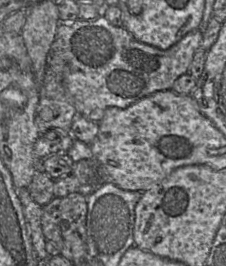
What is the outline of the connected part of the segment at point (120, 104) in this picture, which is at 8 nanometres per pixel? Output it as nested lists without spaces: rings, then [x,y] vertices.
[[[105,16],[94,20],[77,19],[69,24],[60,22],[51,46],[48,65],[60,71],[67,96],[77,114],[99,123],[108,107],[126,108],[157,91],[171,90],[175,80],[188,73],[195,52],[201,47],[202,33],[196,29],[167,50],[139,42],[122,26],[113,26]]]

